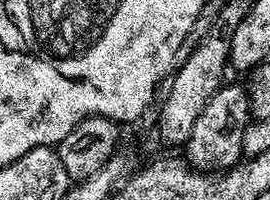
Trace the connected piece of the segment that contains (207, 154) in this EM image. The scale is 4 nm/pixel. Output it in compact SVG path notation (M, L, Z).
M221 84L206 103L206 107L202 107L198 119L194 119L194 127L186 142L188 164L201 171L223 171L232 168L245 156L242 135L246 131L249 120L247 88L243 84Z

